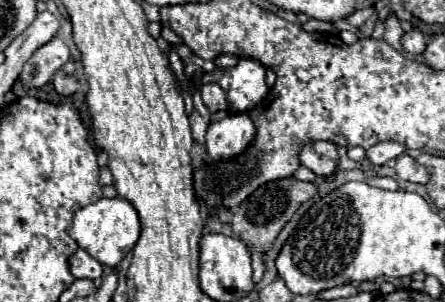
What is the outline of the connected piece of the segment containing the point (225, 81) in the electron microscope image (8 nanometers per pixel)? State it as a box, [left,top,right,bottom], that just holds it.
[200,59,268,113]

